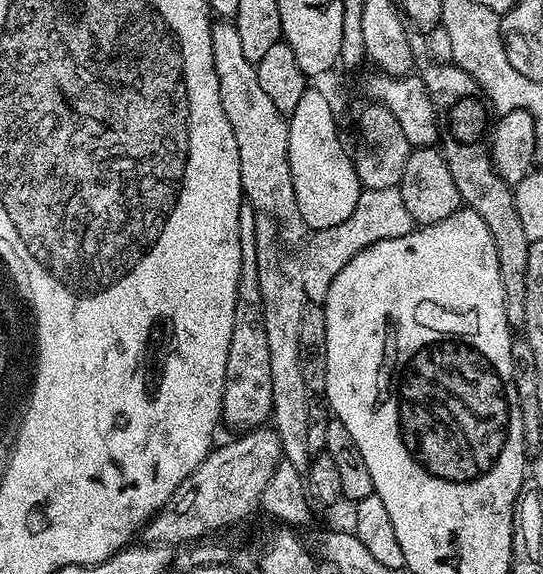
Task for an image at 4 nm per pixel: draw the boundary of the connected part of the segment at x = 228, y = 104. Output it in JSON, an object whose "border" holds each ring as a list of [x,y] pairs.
{"border":[[[217,20],[211,28],[211,50],[213,52],[213,76],[219,80],[221,110],[227,112],[229,129],[237,145],[237,180],[244,201],[251,204],[255,212],[255,260],[257,261],[257,283],[261,293],[263,324],[267,332],[267,352],[271,352],[271,400],[273,413],[271,428],[279,436],[284,461],[295,464],[302,472],[308,471],[311,456],[307,452],[307,412],[311,405],[311,391],[303,380],[303,367],[299,365],[299,332],[301,331],[303,308],[310,302],[303,289],[303,256],[309,243],[309,225],[299,212],[299,200],[295,200],[295,184],[291,180],[289,163],[289,123],[286,115],[275,108],[275,103],[259,84],[257,67],[247,60],[236,25],[229,20]]]}

